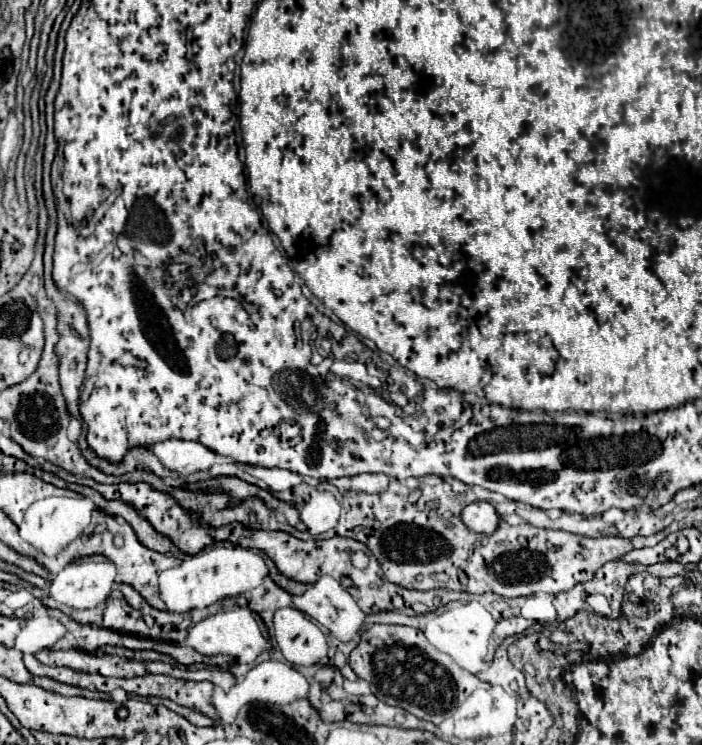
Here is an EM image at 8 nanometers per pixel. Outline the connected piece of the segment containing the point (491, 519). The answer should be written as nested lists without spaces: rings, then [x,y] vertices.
[[[475,502],[465,506],[465,510],[461,512],[461,518],[473,532],[493,534],[499,526],[497,510],[489,502]]]

